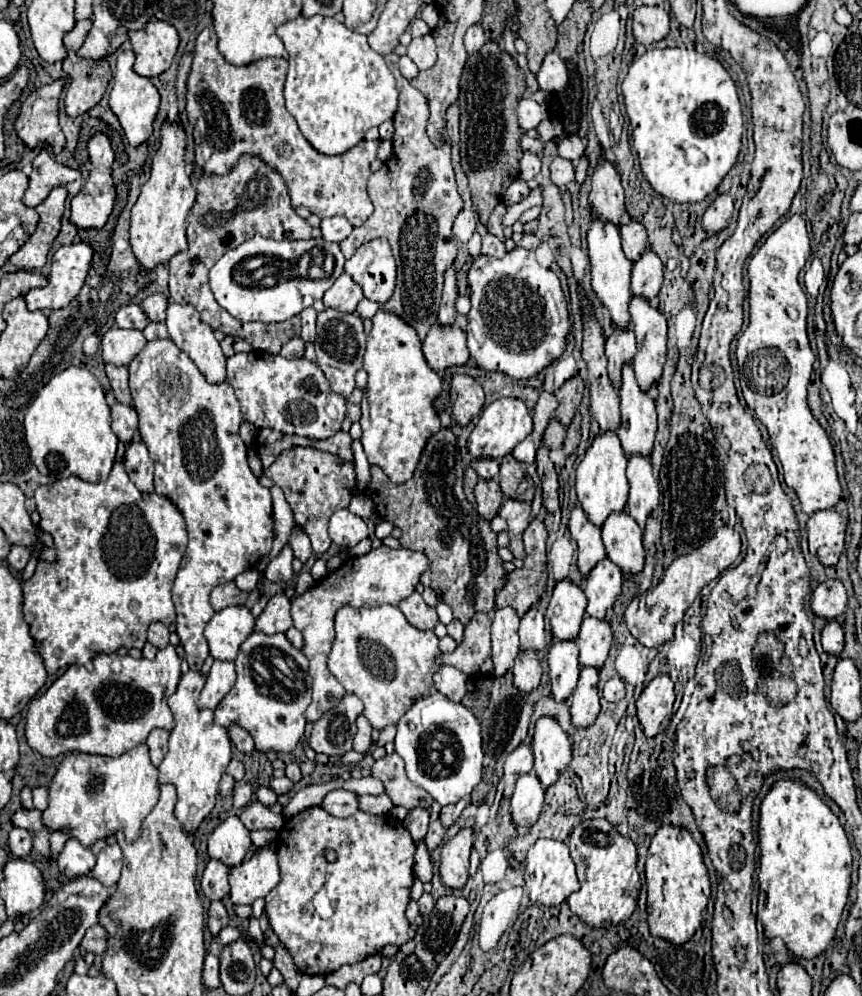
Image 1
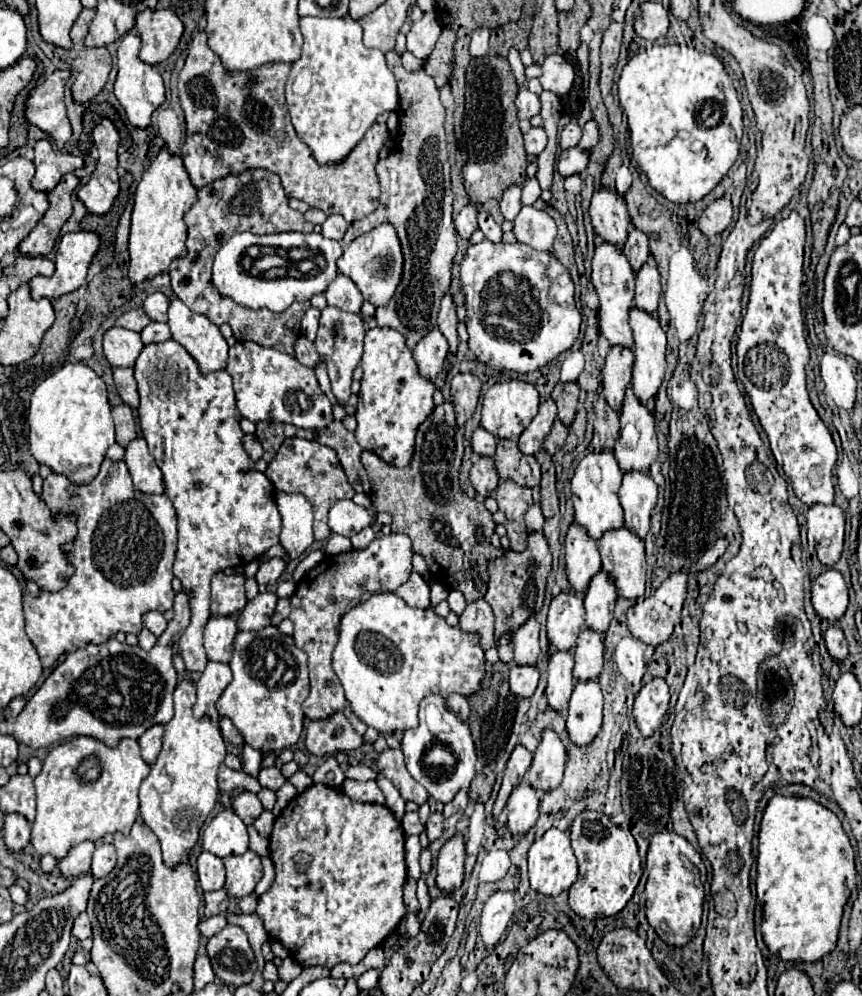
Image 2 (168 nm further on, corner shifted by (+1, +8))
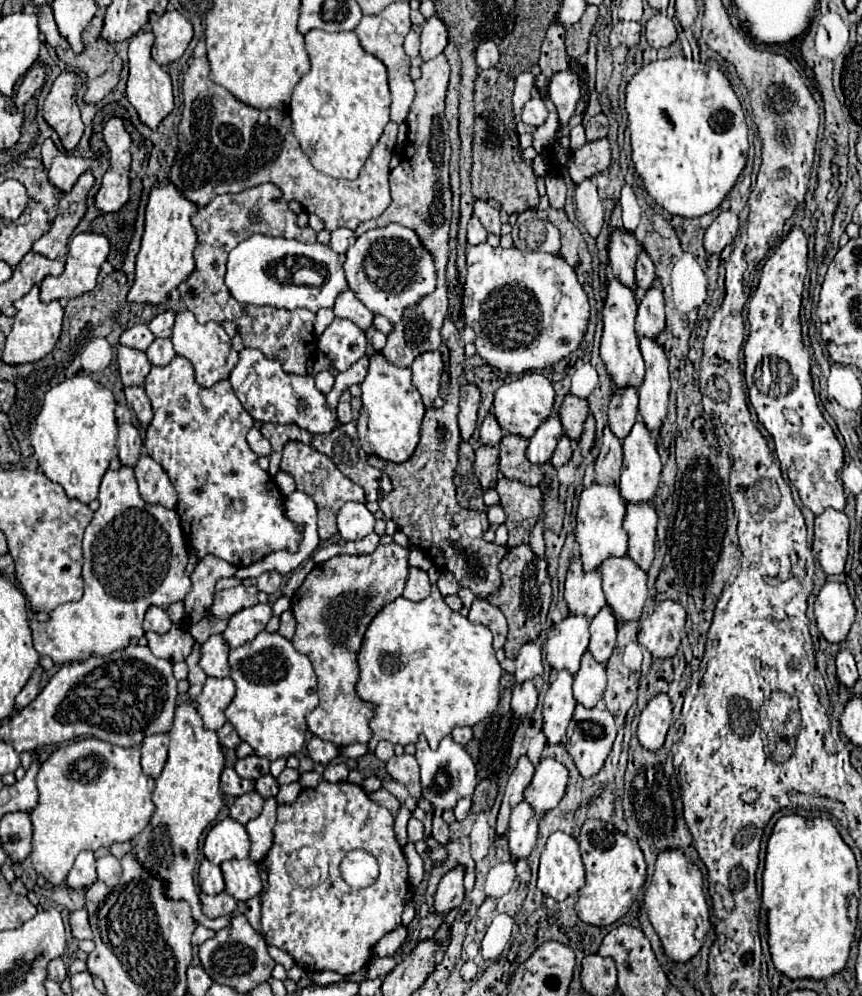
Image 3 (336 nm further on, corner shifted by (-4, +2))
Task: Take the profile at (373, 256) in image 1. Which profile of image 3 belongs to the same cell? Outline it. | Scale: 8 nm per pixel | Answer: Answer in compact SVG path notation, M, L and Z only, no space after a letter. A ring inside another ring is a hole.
M397 222L367 230L357 238L347 250L347 262L343 264L349 288L355 296L375 314L385 316L389 322L397 322L403 316L405 308L413 308L419 300L433 292L437 284L437 270L433 268L433 256L425 252L421 240L411 228L405 228Z

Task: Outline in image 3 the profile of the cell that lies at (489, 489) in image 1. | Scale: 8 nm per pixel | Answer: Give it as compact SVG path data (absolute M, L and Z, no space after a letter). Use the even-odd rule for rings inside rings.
M479 446L475 450L473 470L475 470L475 474L485 490L495 488L497 472L499 472L497 464L499 464L499 450L495 446Z

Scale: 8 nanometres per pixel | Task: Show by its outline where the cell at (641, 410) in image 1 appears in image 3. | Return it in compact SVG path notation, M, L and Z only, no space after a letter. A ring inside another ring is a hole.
M637 420L631 434L623 440L623 468L619 492L629 504L653 500L661 476L661 460L647 426Z

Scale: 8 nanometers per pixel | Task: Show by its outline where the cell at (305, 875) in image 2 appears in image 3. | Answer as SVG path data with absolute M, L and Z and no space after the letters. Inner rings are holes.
M323 780L317 788L305 788L305 790L301 790L299 798L297 798L293 804L281 804L281 806L277 808L277 824L275 824L273 829L273 846L271 846L271 850L267 852L267 856L263 858L263 864L265 864L265 868L267 868L267 890L261 894L261 930L263 930L263 934L265 934L265 942L267 942L269 946L277 946L277 948L281 948L283 952L287 952L289 956L293 956L295 964L301 966L301 968L307 970L307 972L333 970L333 972L337 972L337 974L353 974L353 972L357 972L359 968L363 968L363 966L369 962L369 958L371 958L371 948L377 944L377 940L379 940L383 934L391 932L393 928L397 928L397 926L401 924L401 912L403 912L403 906L405 906L405 904L403 904L403 896L405 896L407 890L409 890L409 886L407 886L407 860L405 860L405 854L403 854L401 846L399 846L397 840L395 840L393 820L395 820L395 818L393 818L393 814L391 814L387 808L375 804L375 802L365 794L365 790L363 790L361 786L351 784L351 782L337 782L337 784L331 784L331 782L325 782L325 780ZM355 848L363 848L363 850L371 852L371 854L377 858L379 868L381 868L381 874L379 874L377 882L375 882L373 886L365 888L365 890L353 890L349 884L343 882L341 872L339 872L341 860L345 858L345 854L347 854L349 850L355 850Z

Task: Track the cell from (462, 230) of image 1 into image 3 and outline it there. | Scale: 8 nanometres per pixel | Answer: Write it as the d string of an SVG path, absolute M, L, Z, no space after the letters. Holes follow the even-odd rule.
M473 216L473 218L469 220L469 224L467 224L467 242L469 242L471 246L475 246L475 244L481 244L481 242L485 242L485 240L487 240L487 232L485 232L483 224L479 222L477 216Z

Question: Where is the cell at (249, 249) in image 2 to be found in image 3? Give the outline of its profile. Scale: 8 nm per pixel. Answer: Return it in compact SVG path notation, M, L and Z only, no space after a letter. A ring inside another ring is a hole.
M253 234L251 238L243 240L237 248L229 252L225 284L231 296L243 304L253 304L253 306L269 304L275 308L287 308L287 310L305 308L305 310L317 312L319 308L333 308L335 298L349 288L345 280L345 272L343 272L343 260L345 258L341 254L335 254L329 246L319 242L303 244L299 240ZM295 258L307 258L309 268L321 272L325 282L321 286L295 284L293 282Z

